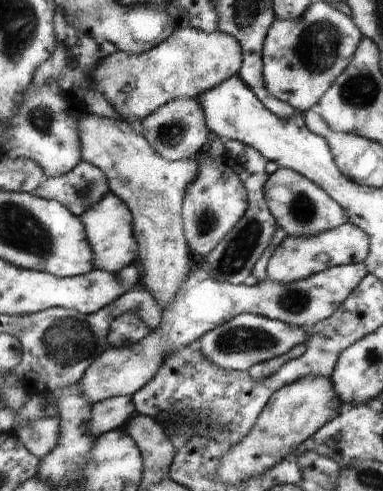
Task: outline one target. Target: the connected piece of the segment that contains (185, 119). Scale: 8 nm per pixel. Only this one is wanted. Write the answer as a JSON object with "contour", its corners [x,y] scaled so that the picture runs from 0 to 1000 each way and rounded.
{"contour":[[[457,200],[454,206],[436,208],[392,236],[373,240],[371,273],[431,324],[486,326],[517,318],[517,310],[527,310],[527,301],[538,297],[548,277],[538,251],[535,232],[512,202],[501,200],[480,208],[473,200]]]}

